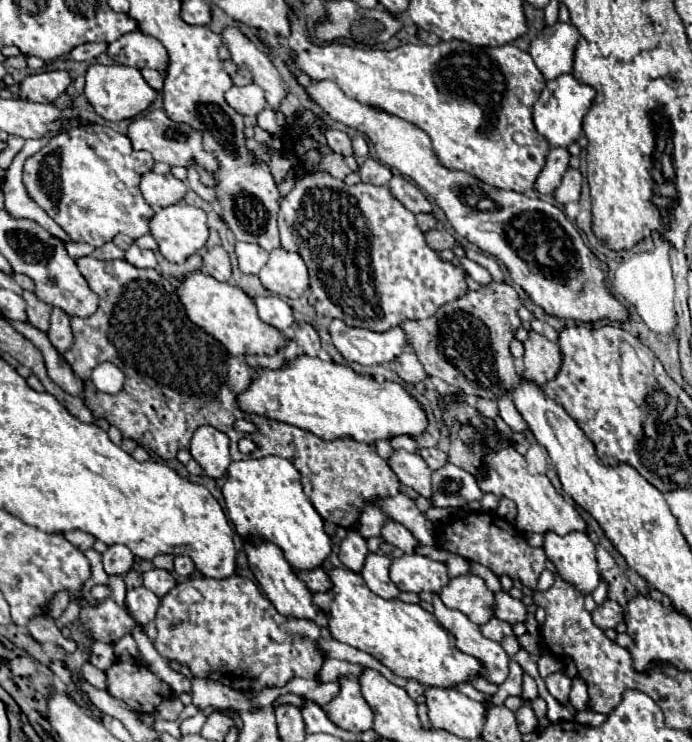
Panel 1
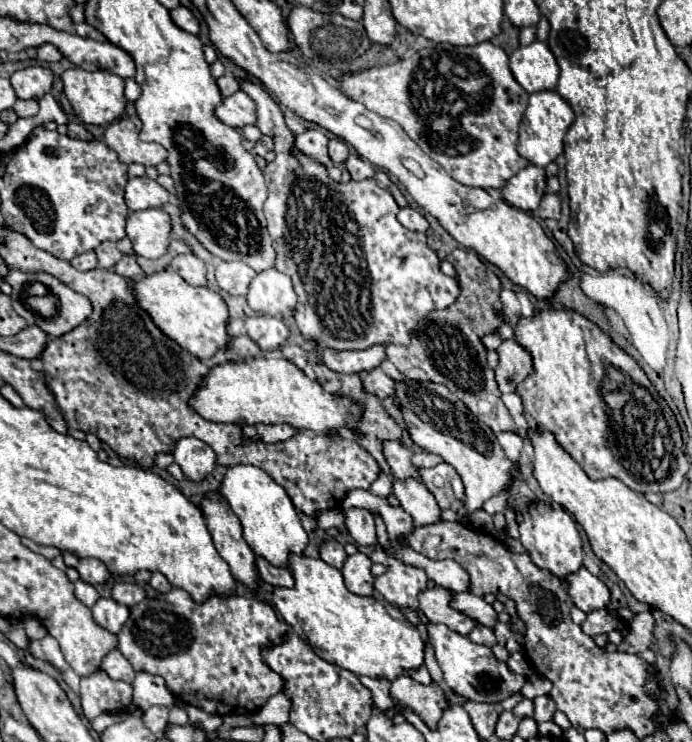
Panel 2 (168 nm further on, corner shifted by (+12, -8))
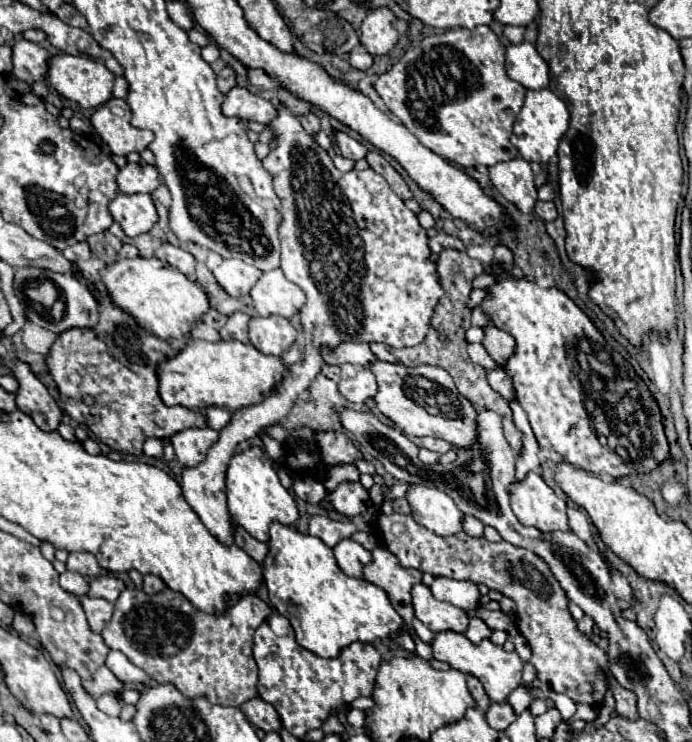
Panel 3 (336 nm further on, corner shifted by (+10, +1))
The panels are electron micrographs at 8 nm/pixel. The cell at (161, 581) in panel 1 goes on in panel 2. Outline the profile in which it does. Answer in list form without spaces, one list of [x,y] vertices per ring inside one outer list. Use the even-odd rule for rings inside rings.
[[[120,582],[120,584],[114,584],[112,598],[116,602],[132,608],[136,602],[142,602],[146,598],[146,590],[136,582]]]

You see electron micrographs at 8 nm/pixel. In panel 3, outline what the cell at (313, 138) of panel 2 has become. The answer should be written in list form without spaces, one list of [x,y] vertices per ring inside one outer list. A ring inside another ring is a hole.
[[[306,113],[306,115],[300,115],[298,121],[302,123],[304,131],[310,133],[310,135],[316,135],[320,131],[320,119],[314,115],[314,113]]]

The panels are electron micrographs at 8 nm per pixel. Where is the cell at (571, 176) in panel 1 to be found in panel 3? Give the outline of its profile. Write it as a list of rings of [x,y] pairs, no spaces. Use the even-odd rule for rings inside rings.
[[[538,201],[536,203],[536,215],[542,219],[542,221],[554,221],[556,219],[556,207],[554,207],[554,203],[552,201],[548,201],[548,203],[544,203],[544,201]]]

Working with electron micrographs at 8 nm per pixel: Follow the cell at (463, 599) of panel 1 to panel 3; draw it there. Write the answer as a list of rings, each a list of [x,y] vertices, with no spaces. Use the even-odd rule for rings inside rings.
[[[418,583],[412,587],[412,607],[414,615],[432,631],[456,631],[464,633],[468,627],[468,615],[466,611],[432,597],[430,589],[424,583]]]

